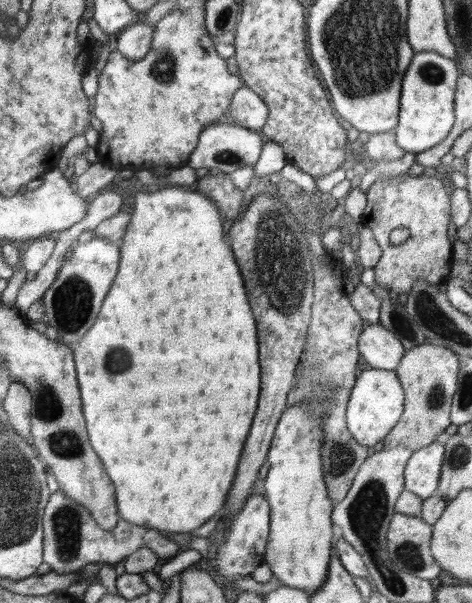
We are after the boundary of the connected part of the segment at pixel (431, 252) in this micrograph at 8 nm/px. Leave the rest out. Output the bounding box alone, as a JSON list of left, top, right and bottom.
[363,174,454,296]

